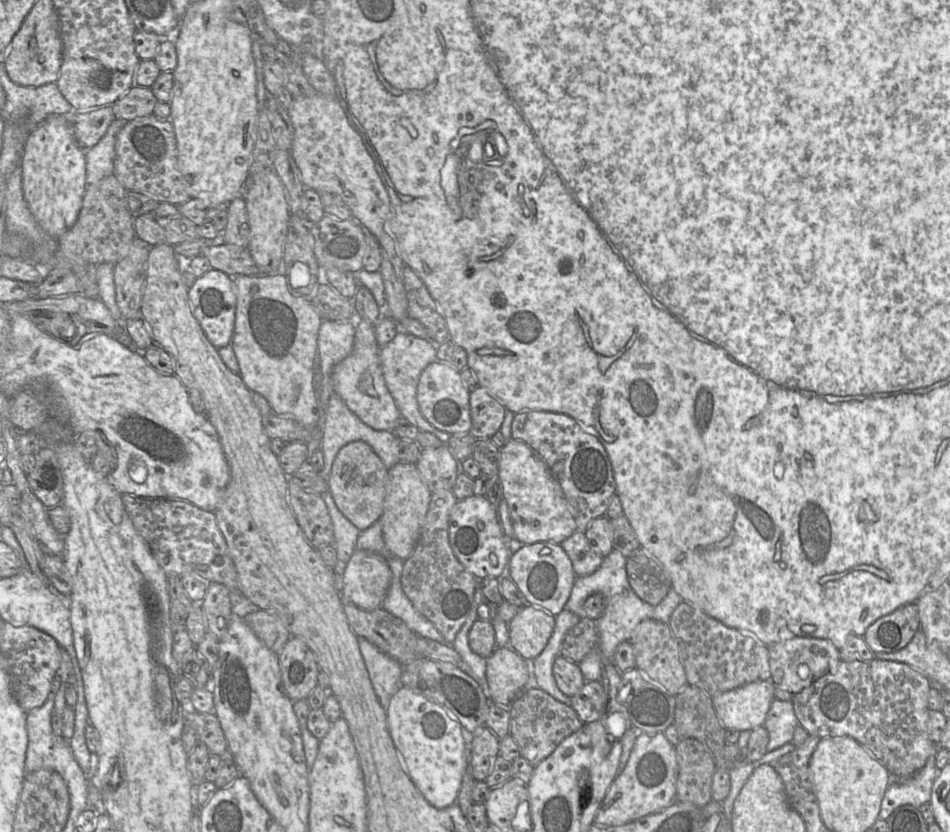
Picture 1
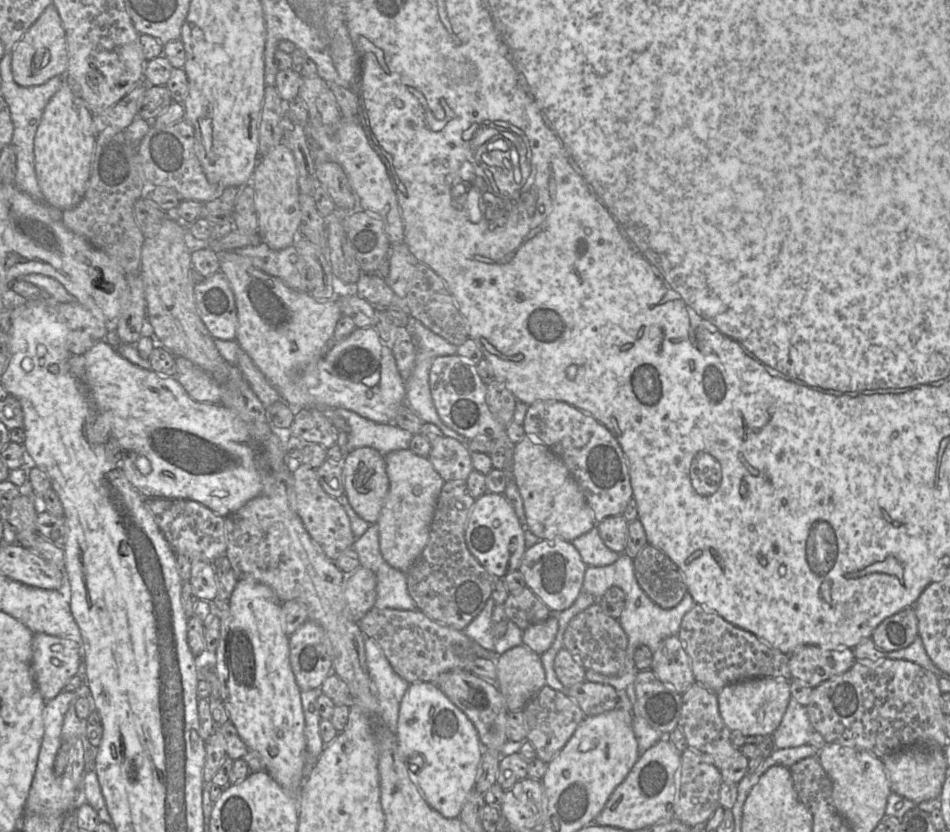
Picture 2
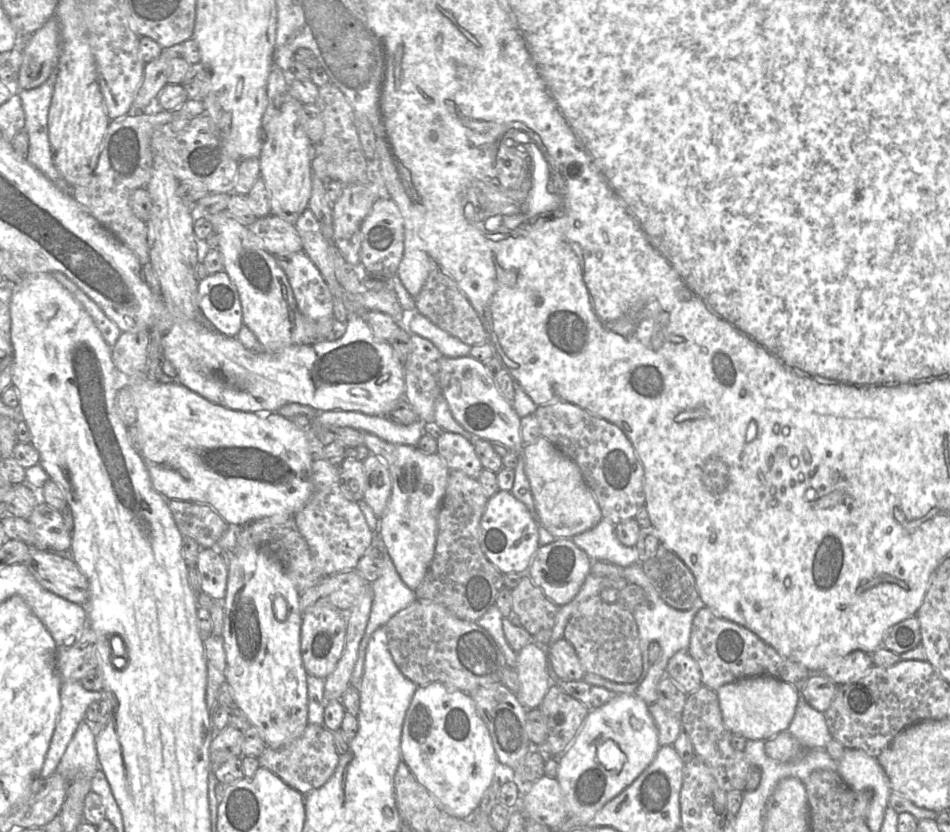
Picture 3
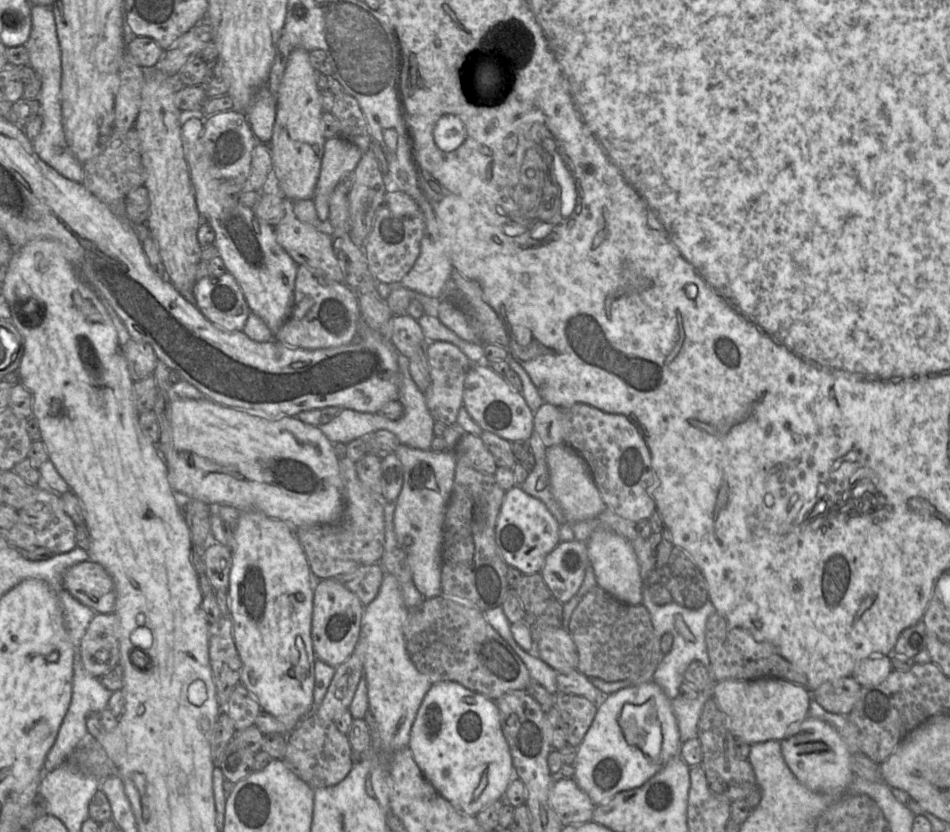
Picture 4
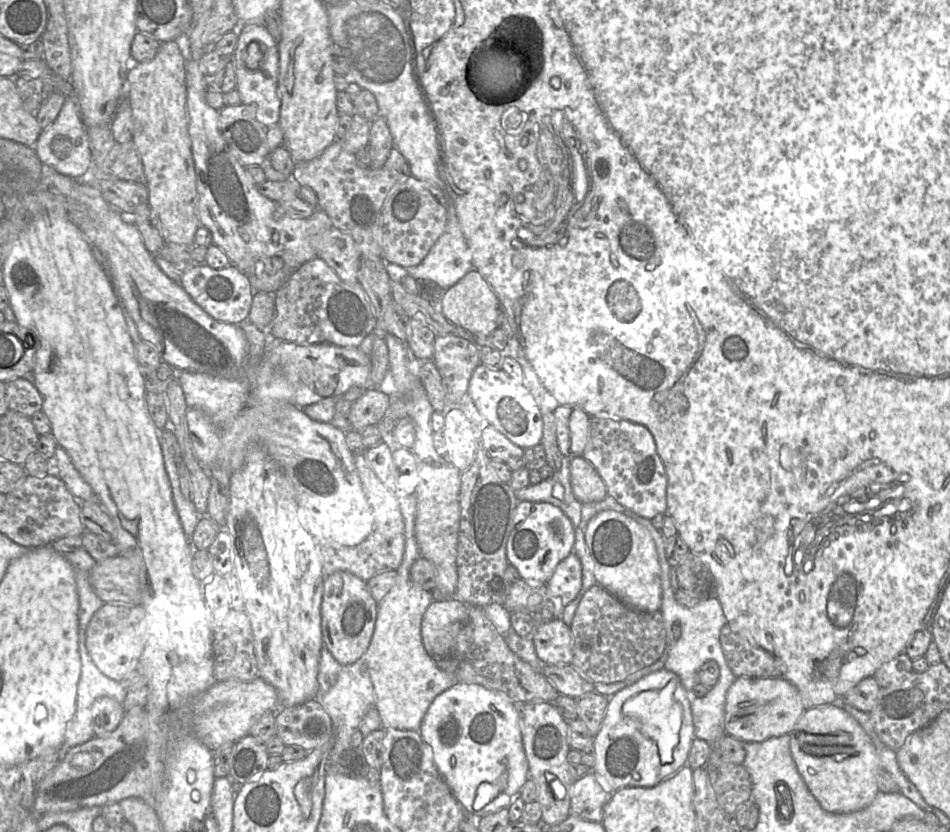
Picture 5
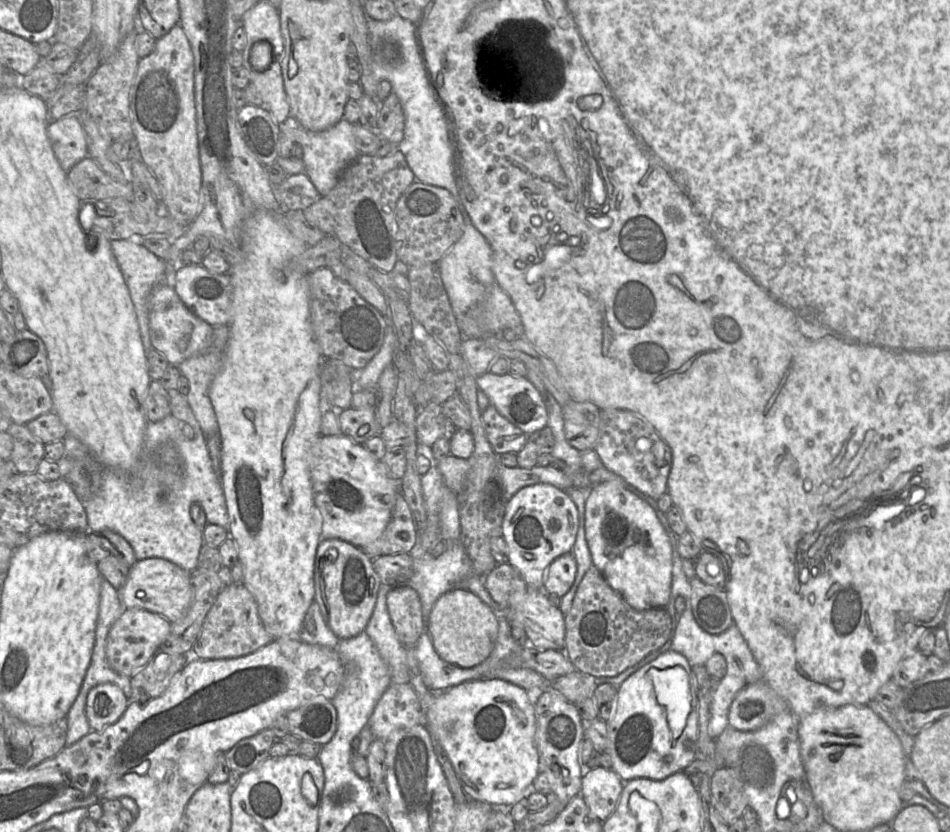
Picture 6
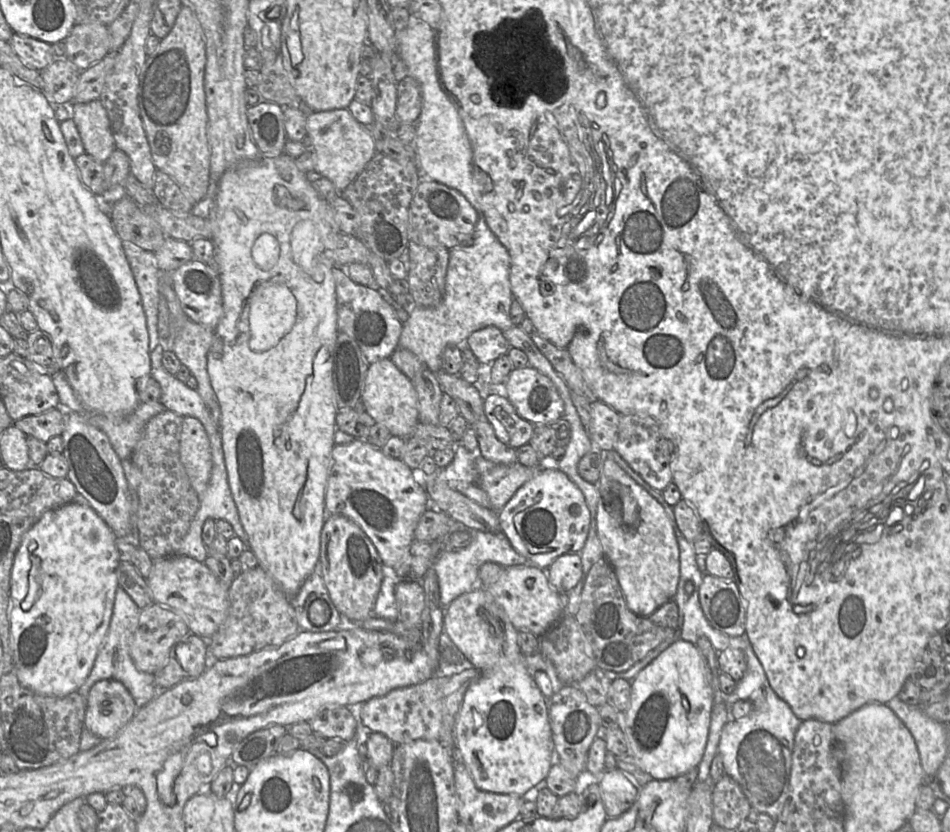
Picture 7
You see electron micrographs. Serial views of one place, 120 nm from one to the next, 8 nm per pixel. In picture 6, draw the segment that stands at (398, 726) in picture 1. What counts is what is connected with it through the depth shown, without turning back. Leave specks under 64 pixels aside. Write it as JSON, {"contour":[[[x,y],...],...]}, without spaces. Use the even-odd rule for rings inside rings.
{"contour":[[[502,679],[462,682],[433,694],[424,716],[432,742],[434,740],[441,745],[470,799],[501,807],[513,805],[534,791],[531,786],[540,772],[539,754],[535,744],[534,707],[525,689]]]}

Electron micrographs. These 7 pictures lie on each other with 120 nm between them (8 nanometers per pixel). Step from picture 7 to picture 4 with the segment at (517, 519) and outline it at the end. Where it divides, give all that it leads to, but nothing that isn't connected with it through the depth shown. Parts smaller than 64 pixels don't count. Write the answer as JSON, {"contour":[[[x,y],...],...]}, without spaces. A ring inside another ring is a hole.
{"contour":[[[515,485],[506,491],[500,508],[495,528],[496,544],[508,566],[517,568],[522,574],[540,573],[547,554],[560,542],[559,526],[559,522],[541,500],[528,495]]]}

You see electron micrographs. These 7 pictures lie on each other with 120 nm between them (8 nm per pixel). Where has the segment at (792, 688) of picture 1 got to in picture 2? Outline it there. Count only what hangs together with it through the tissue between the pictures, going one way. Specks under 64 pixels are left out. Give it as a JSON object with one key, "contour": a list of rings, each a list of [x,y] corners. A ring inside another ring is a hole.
{"contour":[[[806,645],[789,654],[791,680],[801,681],[812,688],[848,671],[855,662],[849,648]]]}

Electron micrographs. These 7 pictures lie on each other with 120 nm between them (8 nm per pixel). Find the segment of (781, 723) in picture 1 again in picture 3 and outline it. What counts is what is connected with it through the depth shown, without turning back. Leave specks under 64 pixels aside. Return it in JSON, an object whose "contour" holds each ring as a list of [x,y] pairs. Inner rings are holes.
{"contour":[[[800,691],[794,717],[786,731],[809,749],[825,749],[833,739],[824,714],[811,707]]]}

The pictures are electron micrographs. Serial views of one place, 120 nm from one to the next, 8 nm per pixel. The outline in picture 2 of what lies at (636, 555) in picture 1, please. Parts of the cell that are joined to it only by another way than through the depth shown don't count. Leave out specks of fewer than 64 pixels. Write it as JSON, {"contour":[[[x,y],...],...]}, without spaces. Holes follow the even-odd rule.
{"contour":[[[647,544],[633,558],[633,565],[639,586],[661,608],[675,607],[687,593],[679,566],[658,548]]]}

